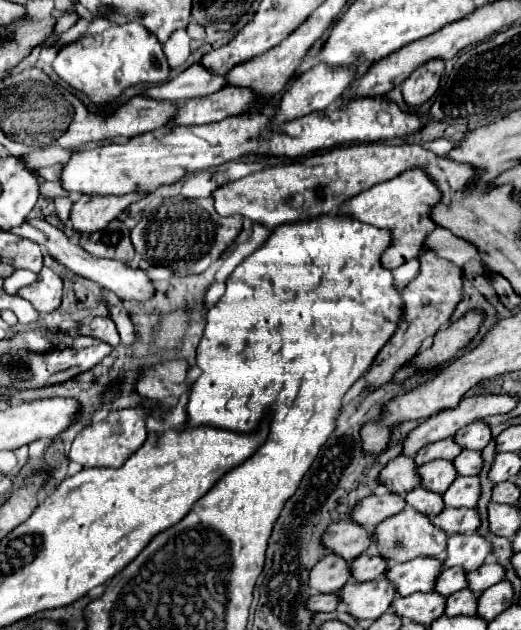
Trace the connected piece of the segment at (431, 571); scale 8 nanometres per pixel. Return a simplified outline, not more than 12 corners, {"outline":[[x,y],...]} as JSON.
{"outline":[[444,562],[392,564],[386,578],[398,596],[434,590]]}

